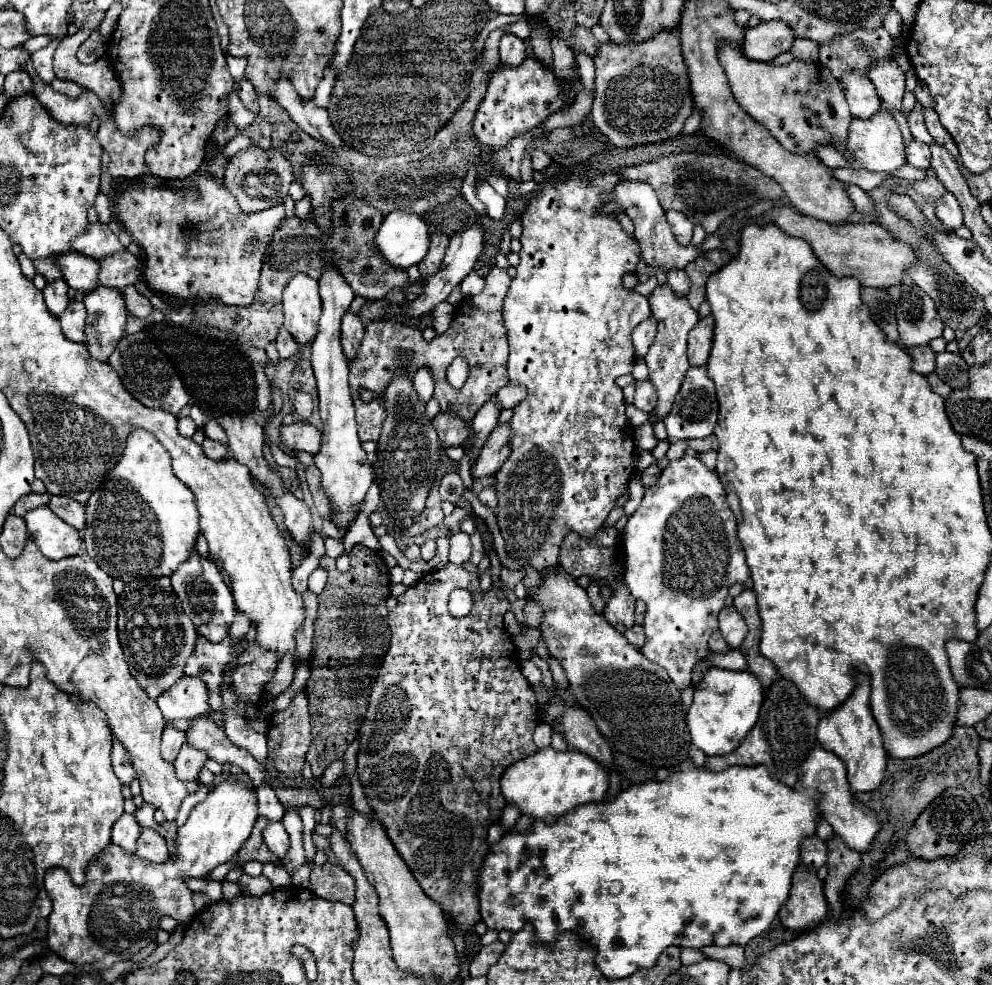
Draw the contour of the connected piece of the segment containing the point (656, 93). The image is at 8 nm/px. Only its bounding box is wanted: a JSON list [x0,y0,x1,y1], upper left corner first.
[592,32,694,148]

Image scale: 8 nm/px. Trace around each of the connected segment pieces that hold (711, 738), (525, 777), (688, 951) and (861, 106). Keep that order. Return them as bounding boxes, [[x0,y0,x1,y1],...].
[[686,668,764,756],[502,748,610,822],[682,948,706,966],[840,72,880,118]]

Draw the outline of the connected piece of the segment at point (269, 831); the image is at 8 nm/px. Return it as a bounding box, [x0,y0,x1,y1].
[262,822,288,858]

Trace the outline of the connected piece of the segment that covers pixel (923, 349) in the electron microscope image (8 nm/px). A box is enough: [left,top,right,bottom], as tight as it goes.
[906,346,936,374]

